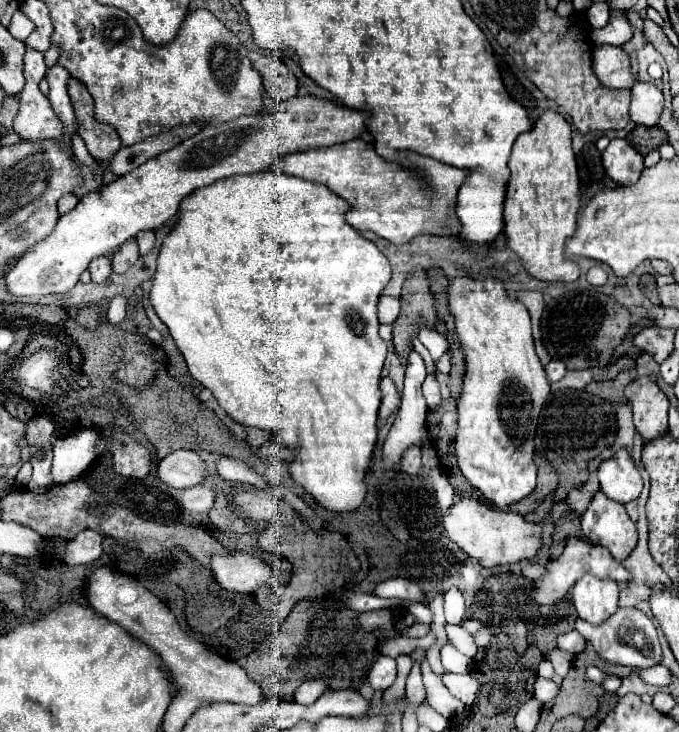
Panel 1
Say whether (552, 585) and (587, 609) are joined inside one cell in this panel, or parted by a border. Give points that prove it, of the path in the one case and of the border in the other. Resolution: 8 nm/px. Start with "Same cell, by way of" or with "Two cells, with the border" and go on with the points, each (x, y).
Two cells, with the border (570, 595), (570, 590), (574, 583), (587, 574), (600, 579), (611, 579), (622, 586)

